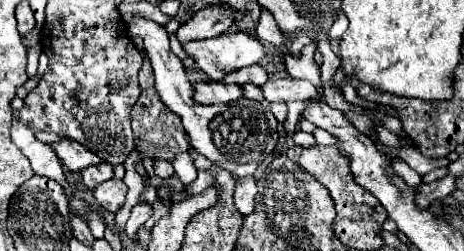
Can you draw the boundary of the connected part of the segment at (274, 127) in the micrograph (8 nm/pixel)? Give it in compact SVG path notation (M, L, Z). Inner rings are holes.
M134 17L128 21L128 33L132 37L140 35L144 39L144 49L148 53L148 59L150 59L154 75L156 75L156 89L160 93L160 99L166 103L166 107L170 107L174 113L178 113L182 117L182 125L190 137L192 147L206 159L220 163L234 177L254 175L258 165L264 161L264 157L278 145L278 123L276 123L274 115L270 113L268 105L260 103L260 101L250 101L244 97L242 97L242 101L220 103L220 105L194 103L194 99L190 95L192 83L186 77L182 61L170 51L170 41L168 41L166 29L154 21ZM218 113L222 113L222 133L218 133L220 139L216 139L216 133L210 129L210 121Z

